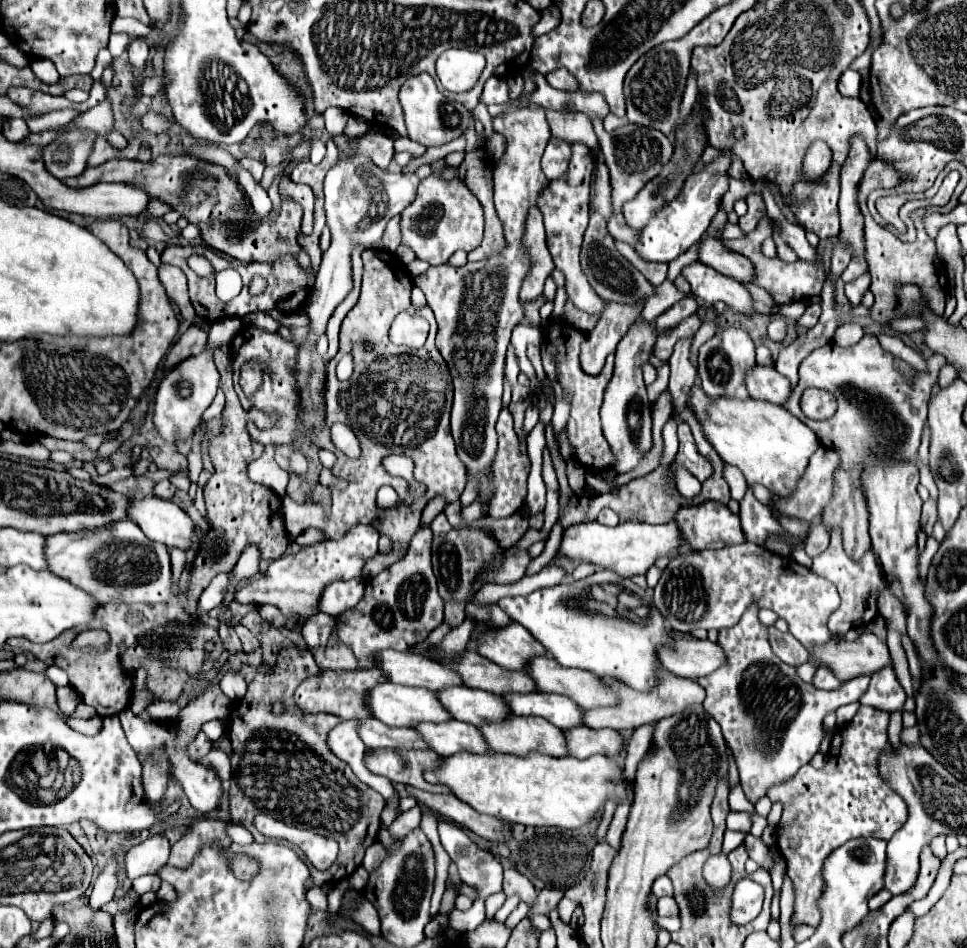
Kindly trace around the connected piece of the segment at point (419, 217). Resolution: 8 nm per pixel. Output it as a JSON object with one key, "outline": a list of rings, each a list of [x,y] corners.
{"outline":[[[444,160],[432,162],[432,174],[418,186],[416,200],[402,212],[402,244],[410,246],[420,260],[432,266],[446,264],[456,250],[474,250],[482,242],[484,216],[478,198],[466,188],[462,180],[444,182],[438,172],[446,166]]]}

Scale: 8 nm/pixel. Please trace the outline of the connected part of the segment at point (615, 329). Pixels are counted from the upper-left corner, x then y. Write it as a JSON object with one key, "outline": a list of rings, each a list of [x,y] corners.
{"outline":[[[608,302],[602,318],[598,320],[596,328],[590,332],[588,340],[582,344],[582,370],[590,376],[596,376],[602,372],[604,360],[608,354],[616,350],[616,344],[628,330],[628,326],[640,316],[644,308],[644,302],[638,302],[638,306],[626,306],[618,302]]]}

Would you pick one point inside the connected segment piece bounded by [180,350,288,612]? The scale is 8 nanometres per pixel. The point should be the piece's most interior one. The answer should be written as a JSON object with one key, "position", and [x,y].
{"position":[240,512]}

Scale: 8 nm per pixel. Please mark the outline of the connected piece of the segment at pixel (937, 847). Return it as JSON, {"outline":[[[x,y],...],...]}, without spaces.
{"outline":[[[938,835],[934,837],[930,843],[930,848],[935,856],[937,856],[941,861],[947,856],[947,848],[945,844],[945,835]]]}

